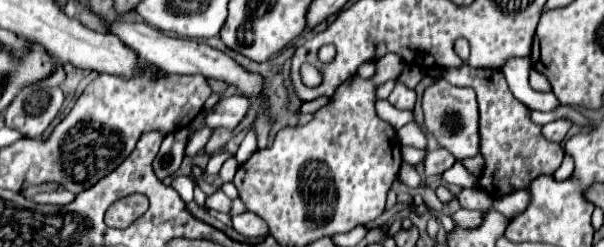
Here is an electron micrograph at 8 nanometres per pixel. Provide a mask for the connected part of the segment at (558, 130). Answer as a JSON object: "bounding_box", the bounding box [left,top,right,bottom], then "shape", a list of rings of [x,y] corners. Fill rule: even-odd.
{"bounding_box":[542,120,572,144],"shape":[[[556,120],[556,122],[550,122],[550,124],[542,126],[542,134],[544,134],[546,140],[560,144],[564,140],[566,132],[570,130],[570,126],[572,126],[570,120]]]}

